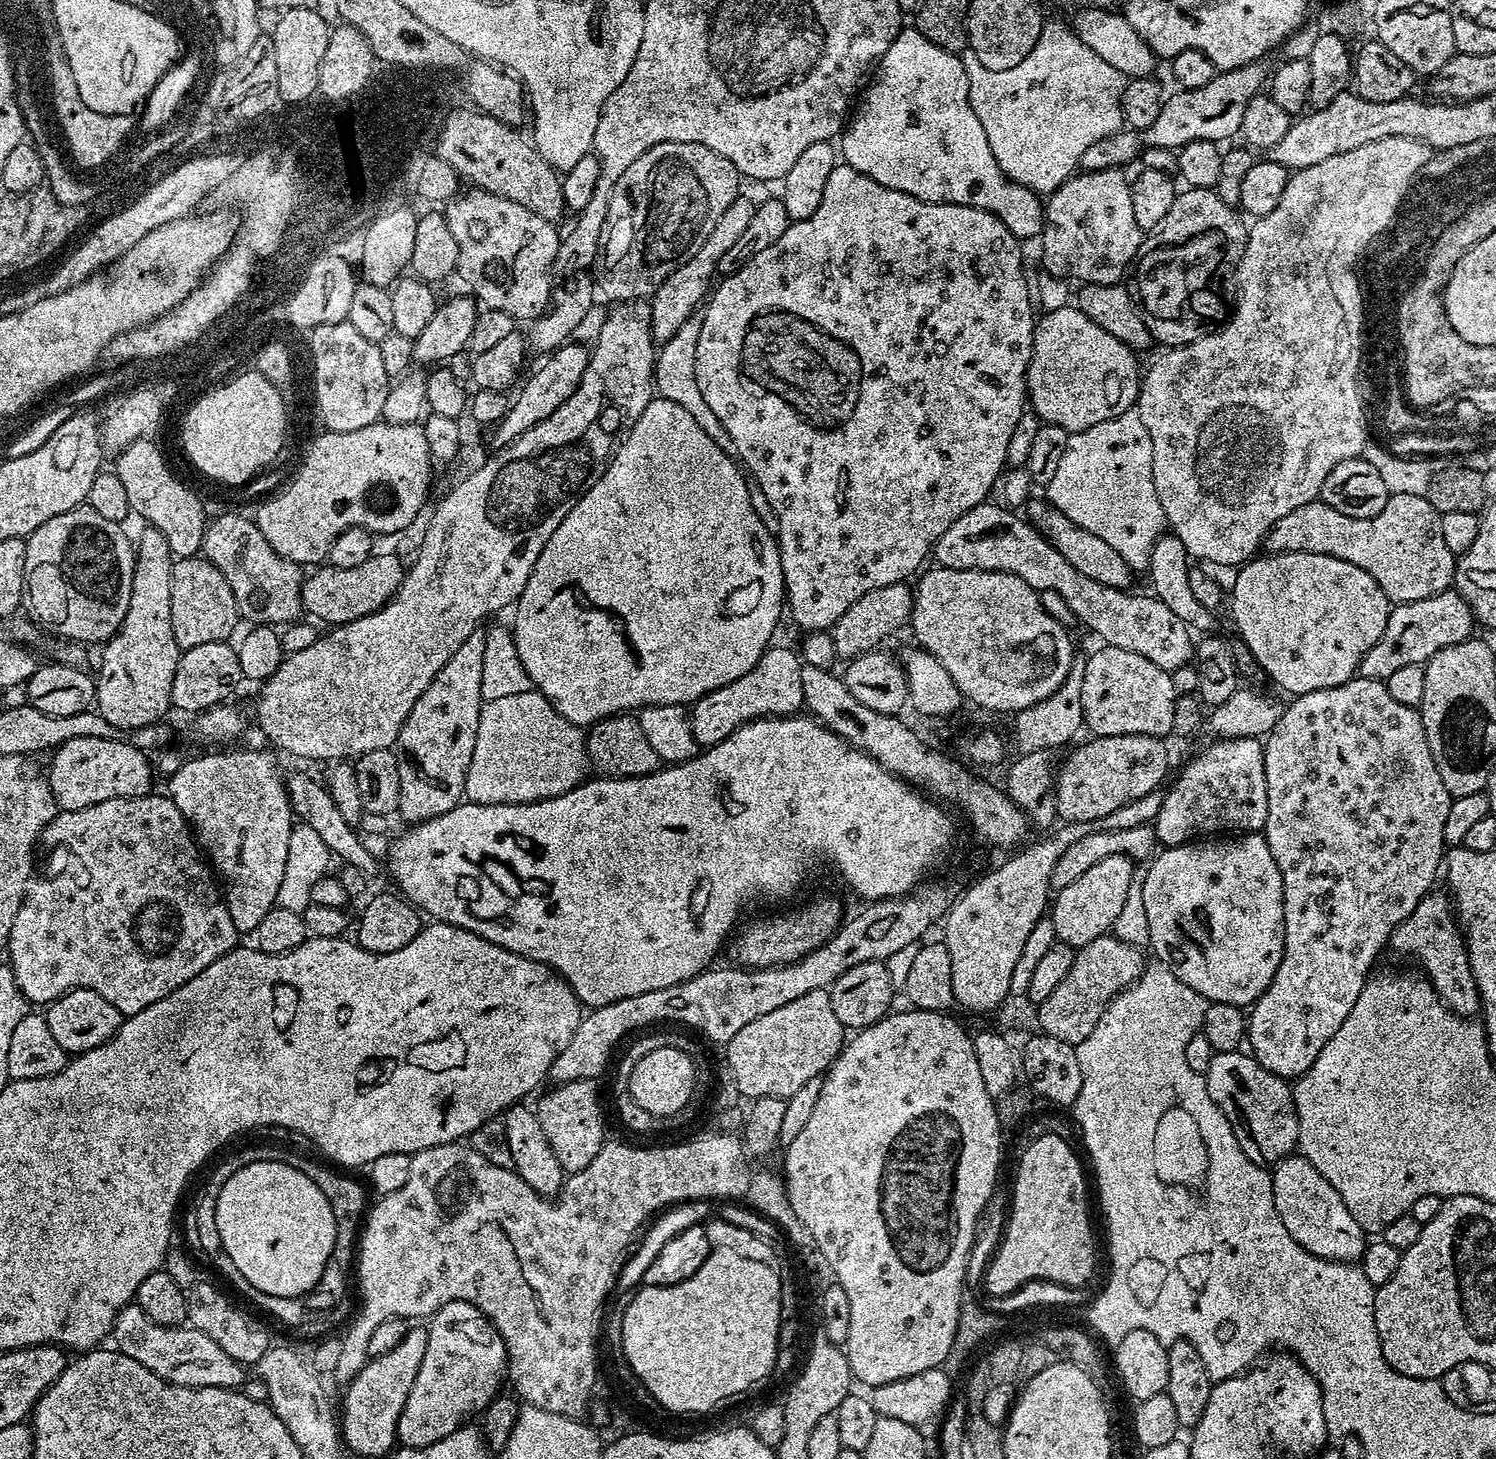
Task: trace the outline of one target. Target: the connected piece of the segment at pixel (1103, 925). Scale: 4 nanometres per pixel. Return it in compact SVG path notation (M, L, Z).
M1114 854L1112 857L1103 858L1080 878L1057 891L1050 904L1050 918L1054 922L1057 941L1078 949L1086 946L1088 942L1093 942L1094 938L1109 935L1122 906L1125 905L1133 867L1134 861L1130 857Z

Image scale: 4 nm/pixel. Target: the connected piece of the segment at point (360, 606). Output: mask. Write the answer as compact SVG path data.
M377 551L369 560L362 562L362 566L339 568L325 563L303 577L301 586L303 611L309 612L314 619L321 620L322 623L328 624L327 626L345 624L366 614L374 614L383 604L388 603L400 588L405 571L406 564L392 552Z

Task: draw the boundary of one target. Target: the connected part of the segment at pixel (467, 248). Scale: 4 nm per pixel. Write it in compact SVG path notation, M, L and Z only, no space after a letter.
M475 186L467 190L453 196L443 209L446 222L454 234L454 242L458 242L458 276L468 283L467 291L484 308L502 310L518 322L535 320L547 310L552 297L552 263L558 254L561 238L561 233L556 232L557 225L526 210L526 206L518 206L518 202L510 202L510 198L495 196Z

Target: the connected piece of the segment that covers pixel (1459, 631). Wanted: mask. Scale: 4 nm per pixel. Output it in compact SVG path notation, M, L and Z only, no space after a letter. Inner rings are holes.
M1455 590L1439 592L1430 598L1422 598L1418 602L1406 602L1395 605L1388 613L1386 630L1382 630L1382 638L1374 642L1370 650L1362 658L1358 669L1365 680L1383 680L1390 678L1402 666L1427 664L1440 648L1454 646L1458 642L1469 639L1473 635L1474 617L1470 606Z

